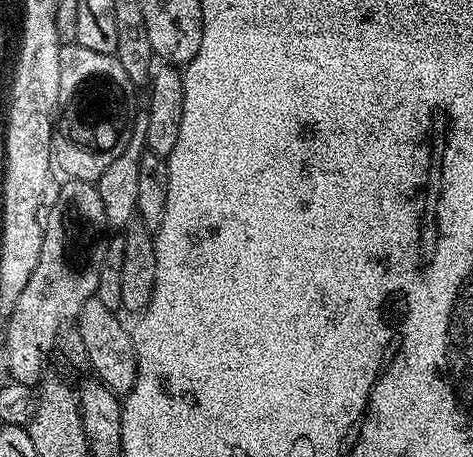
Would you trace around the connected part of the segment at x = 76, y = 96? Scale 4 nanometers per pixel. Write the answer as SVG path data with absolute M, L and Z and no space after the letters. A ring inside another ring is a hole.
M77 42L63 43L52 156L69 179L97 182L104 169L124 152L134 129L134 92L136 86L124 74L117 56L88 50Z

